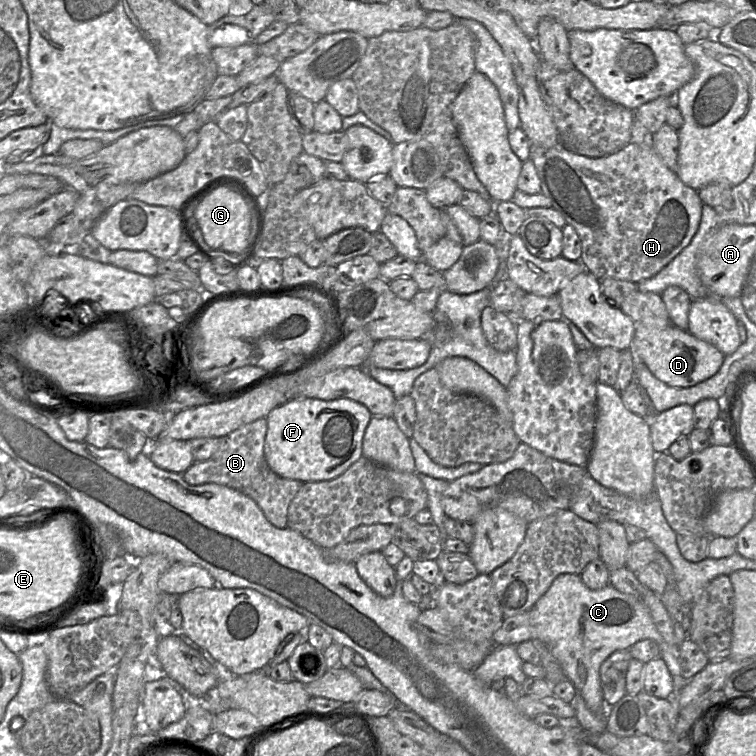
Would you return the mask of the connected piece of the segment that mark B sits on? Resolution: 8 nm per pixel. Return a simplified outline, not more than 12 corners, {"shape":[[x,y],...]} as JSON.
{"shape":[[264,417],[219,437],[182,476],[242,492],[285,529],[303,483],[270,469]]}

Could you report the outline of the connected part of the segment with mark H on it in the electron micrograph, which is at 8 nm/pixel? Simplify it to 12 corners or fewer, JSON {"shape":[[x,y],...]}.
{"shape":[[531,146],[540,192],[599,281],[638,283],[704,203],[654,148]]}

